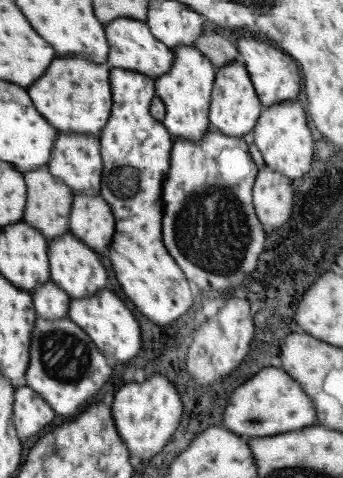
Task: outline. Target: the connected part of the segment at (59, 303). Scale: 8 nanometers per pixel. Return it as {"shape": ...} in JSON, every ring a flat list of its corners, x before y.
{"shape":[[50,279,30,293,35,314,42,319,67,319,68,295]]}

